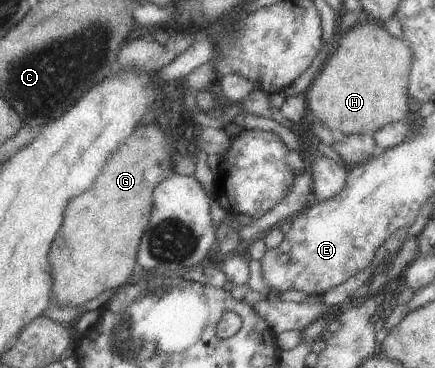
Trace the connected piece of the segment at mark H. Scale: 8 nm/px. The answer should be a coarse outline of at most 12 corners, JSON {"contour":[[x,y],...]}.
{"contour":[[377,21],[336,33],[303,92],[335,135],[402,121],[412,54]]}

